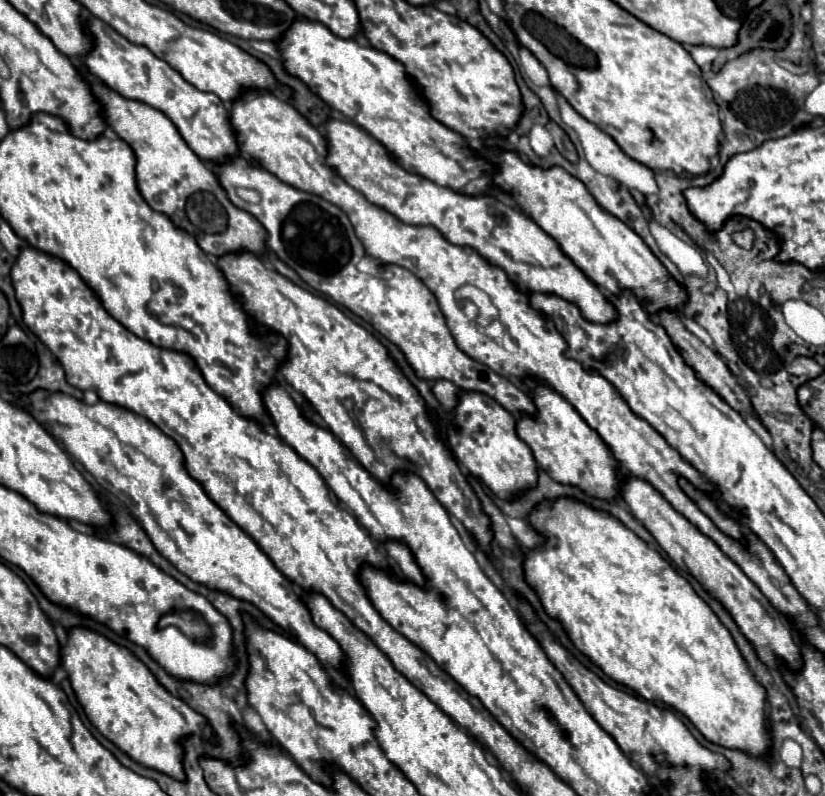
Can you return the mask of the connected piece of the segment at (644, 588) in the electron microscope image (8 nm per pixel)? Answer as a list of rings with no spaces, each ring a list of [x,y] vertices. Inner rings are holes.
[[[567,495],[557,497],[557,499],[545,499],[539,505],[535,505],[535,509],[529,513],[529,525],[543,537],[543,543],[537,545],[535,549],[527,549],[527,553],[525,553],[525,561],[523,561],[525,581],[539,595],[545,613],[563,625],[571,643],[583,655],[587,655],[593,665],[597,665],[607,677],[633,689],[641,697],[649,699],[649,701],[661,701],[661,703],[677,709],[703,733],[705,739],[709,739],[717,745],[723,745],[729,749],[747,749],[747,753],[763,753],[763,749],[767,749],[767,745],[771,745],[771,741],[767,741],[767,729],[763,729],[763,725],[765,725],[765,717],[763,717],[765,689],[755,681],[755,677],[747,669],[747,663],[743,661],[729,629],[719,621],[719,617],[713,613],[713,609],[697,595],[693,585],[683,575],[679,575],[655,549],[651,549],[641,537],[637,537],[631,529],[627,529],[619,519],[615,519],[607,511],[593,509],[587,503],[567,497]]]

